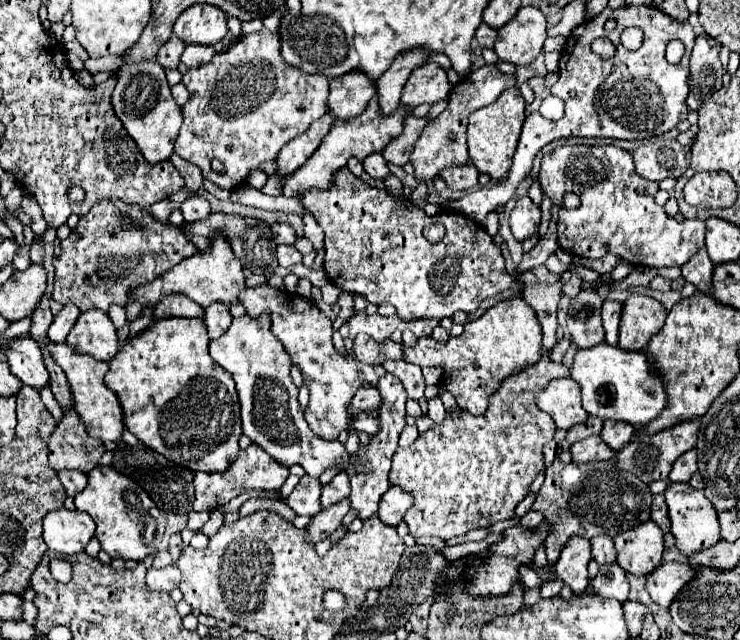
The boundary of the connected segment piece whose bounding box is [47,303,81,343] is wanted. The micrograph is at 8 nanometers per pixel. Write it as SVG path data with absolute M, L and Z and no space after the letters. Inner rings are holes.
M67 303L67 305L65 305L65 307L63 307L55 317L53 317L53 323L51 323L49 331L47 331L49 341L63 343L63 341L67 339L69 331L71 331L71 327L75 325L75 321L77 321L79 313L81 313L81 311L79 311L75 305Z

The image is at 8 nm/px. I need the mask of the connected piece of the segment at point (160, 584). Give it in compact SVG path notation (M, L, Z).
M175 565L167 569L147 569L147 589L151 591L173 591L179 583L179 569Z

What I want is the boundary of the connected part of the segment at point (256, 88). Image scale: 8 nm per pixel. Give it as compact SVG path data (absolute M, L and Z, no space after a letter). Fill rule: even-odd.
M261 29L259 33L247 35L237 41L227 51L217 53L207 65L189 69L183 75L183 85L191 93L189 101L181 107L183 111L183 127L175 141L175 153L185 161L197 165L205 179L213 181L221 189L235 189L245 181L251 169L257 169L265 161L275 161L277 153L285 143L305 133L309 125L327 113L327 95L329 95L329 79L323 75L309 75L297 67L287 65L279 53L279 35L269 29ZM211 159L221 159L225 165L225 175L217 175L211 171Z

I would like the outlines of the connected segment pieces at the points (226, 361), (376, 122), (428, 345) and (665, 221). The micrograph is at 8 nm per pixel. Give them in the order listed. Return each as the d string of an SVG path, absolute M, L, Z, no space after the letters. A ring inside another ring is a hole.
M263 313L257 319L239 317L233 319L229 329L215 341L209 343L209 353L227 373L231 373L239 401L241 401L241 421L243 433L261 449L265 449L281 465L301 465L307 475L319 477L321 471L339 463L341 469L349 461L343 443L323 441L315 437L303 419L303 409L297 401L297 387L291 381L291 357L285 353L283 343L273 337L269 317Z
M373 97L369 101L367 109L359 117L355 117L351 121L335 121L331 131L325 135L323 143L319 145L319 149L309 157L309 161L303 163L295 173L291 173L289 177L283 179L281 195L299 197L309 189L319 189L319 191L329 189L329 185L335 179L335 173L347 165L347 159L357 157L363 161L371 153L381 151L391 139L395 139L403 131L403 117L405 117L403 109L397 109L389 117L379 117L379 105L377 105L377 99Z
M523 297L505 299L487 309L479 319L465 325L463 335L451 337L447 343L437 343L431 337L419 337L415 345L403 343L403 359L421 367L443 367L443 376L437 385L425 388L425 397L439 396L443 390L453 393L457 405L473 415L483 415L491 393L511 373L519 373L529 365L535 365L541 355L541 325L535 311L523 301Z
M559 147L543 157L539 181L543 193L561 207L557 243L571 255L601 259L611 251L631 265L661 269L681 267L705 245L705 221L683 219L679 223L669 219L665 209L653 201L657 183L643 181L643 177L635 173L631 153L621 147ZM637 187L647 189L647 195L637 195ZM567 191L581 197L583 209L563 207L563 195Z

